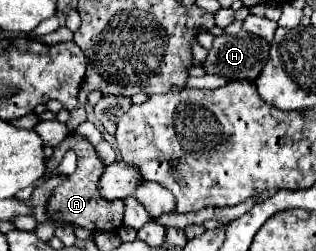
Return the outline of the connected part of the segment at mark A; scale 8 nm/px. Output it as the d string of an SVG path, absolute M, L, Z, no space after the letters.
M68 134L62 144L58 144L53 148L53 154L50 156L50 160L46 162L46 168L48 171L56 170L66 153L66 150L74 150L76 156L78 156L78 168L74 174L66 176L66 180L54 188L50 200L48 200L48 206L46 206L46 214L52 222L56 224L62 224L62 226L82 226L90 232L110 232L110 230L116 230L122 226L122 218L124 218L124 204L120 200L116 202L108 202L108 200L102 200L98 196L98 176L102 174L102 160L96 156L96 150L94 146L78 136L78 134Z

